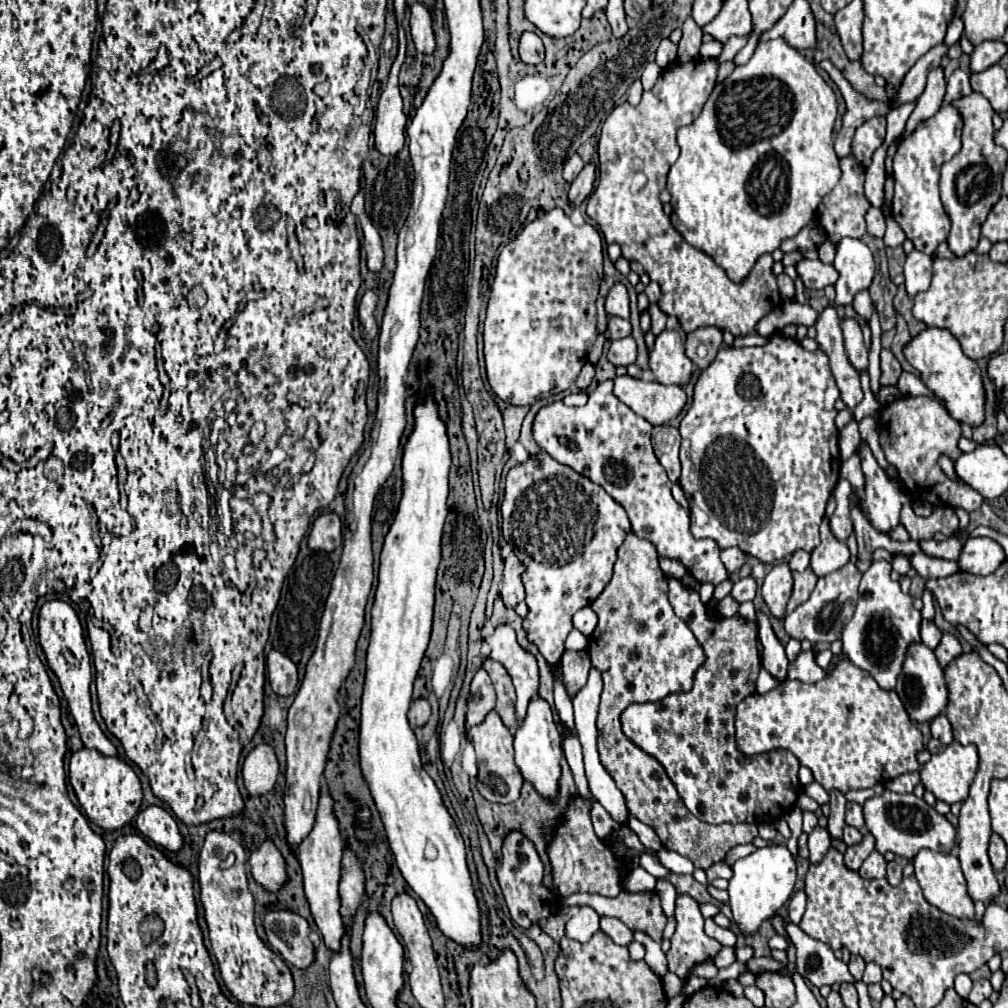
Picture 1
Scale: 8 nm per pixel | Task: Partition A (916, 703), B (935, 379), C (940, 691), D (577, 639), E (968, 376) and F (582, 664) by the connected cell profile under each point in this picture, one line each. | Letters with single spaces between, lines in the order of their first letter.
A C
B E
D
F

